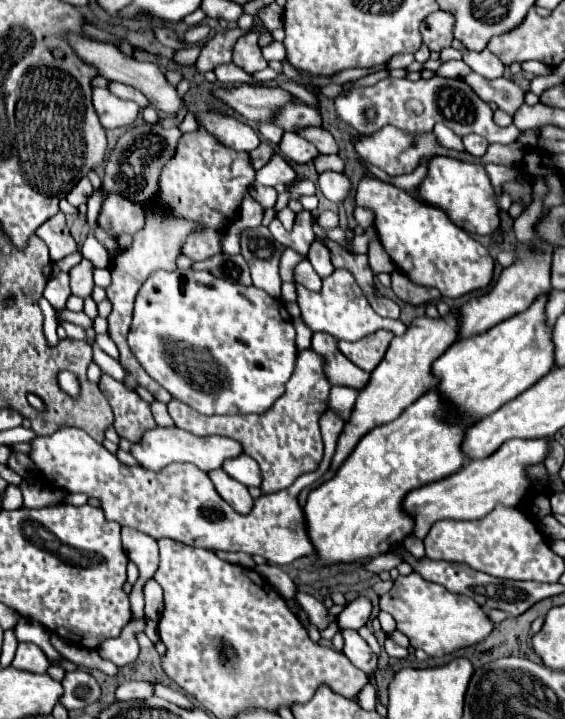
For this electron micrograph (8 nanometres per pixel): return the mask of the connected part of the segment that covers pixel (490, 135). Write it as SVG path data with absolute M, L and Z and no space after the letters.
M432 76L428 80L418 82L412 82L408 78L384 78L374 86L350 88L346 94L336 96L334 106L338 120L350 124L360 134L372 134L386 124L396 126L408 134L432 132L434 124L438 122L446 124L458 136L474 132L484 136L490 144L498 142L504 146L516 142L522 134L522 130L518 130L514 124L505 128L496 126L492 120L490 106L484 100L480 100L480 96L476 96L476 92L472 92L468 84L464 84L464 80L460 78Z

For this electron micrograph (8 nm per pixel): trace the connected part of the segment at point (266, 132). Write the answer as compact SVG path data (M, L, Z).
M264 122L264 124L260 124L260 134L270 142L270 144L278 144L280 142L280 138L282 138L282 134L284 134L284 130L280 130L276 124L272 124L272 122Z

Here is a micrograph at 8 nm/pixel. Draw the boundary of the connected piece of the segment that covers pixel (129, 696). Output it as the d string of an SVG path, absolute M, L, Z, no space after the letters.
M124 682L116 690L116 700L146 700L152 696L150 682Z

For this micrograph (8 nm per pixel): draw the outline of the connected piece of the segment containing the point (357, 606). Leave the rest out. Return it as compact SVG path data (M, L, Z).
M356 598L354 602L350 602L340 614L338 614L338 626L340 630L346 630L346 628L352 628L352 630L360 630L368 618L370 618L370 612L372 612L372 604L368 598Z

